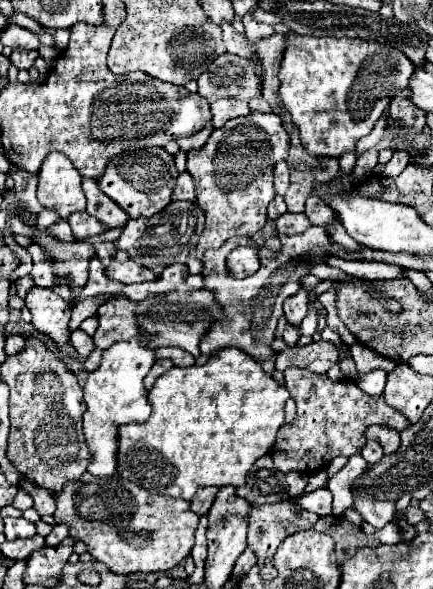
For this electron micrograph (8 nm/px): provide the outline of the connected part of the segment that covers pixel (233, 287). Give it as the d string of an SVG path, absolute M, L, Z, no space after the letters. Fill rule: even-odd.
M233 238L233 240L225 242L221 248L205 252L205 256L201 258L201 262L203 262L201 276L205 278L203 288L215 294L215 300L221 306L223 316L217 322L213 322L213 326L205 332L205 336L199 344L201 352L213 354L215 350L219 350L223 346L237 346L237 348L245 350L249 356L253 356L255 360L269 360L273 356L273 350L269 346L275 340L277 318L281 316L285 298L291 296L293 292L301 290L299 278L309 274L309 266L313 264L313 260L323 262L325 258L327 256L323 256L323 254L319 254L319 256L291 256L289 252L275 254L263 246L257 246L251 238ZM241 244L253 246L259 250L261 268L245 280L233 280L225 272L225 256L235 246L241 246Z

